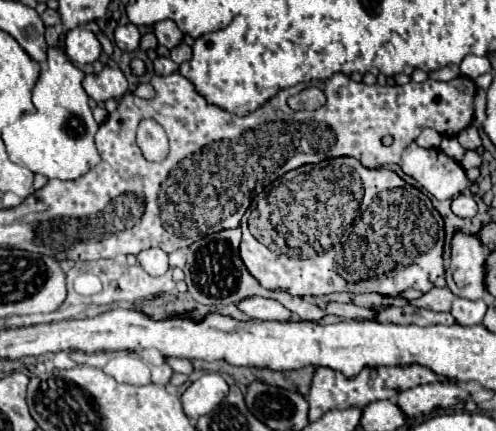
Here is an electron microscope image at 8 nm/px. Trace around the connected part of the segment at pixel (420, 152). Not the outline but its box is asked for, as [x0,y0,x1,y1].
[400,143,470,195]

